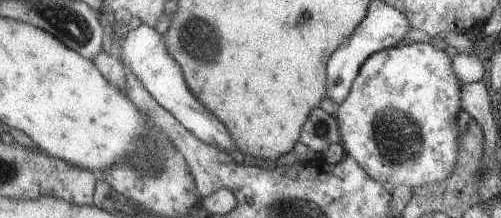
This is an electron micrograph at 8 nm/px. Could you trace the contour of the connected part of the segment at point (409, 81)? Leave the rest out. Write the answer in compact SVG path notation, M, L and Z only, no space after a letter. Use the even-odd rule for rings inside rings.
M412 43L411 45L402 44L402 47L394 46L384 48L378 53L372 54L358 70L358 75L352 84L348 97L338 105L334 114L338 122L339 132L343 148L348 156L357 160L365 171L378 180L380 183L390 183L394 186L398 184L408 185L411 188L442 183L454 170L459 152L459 137L462 135L458 128L458 117L462 111L461 104L461 81L456 77L452 62L444 50L434 48L431 44Z

